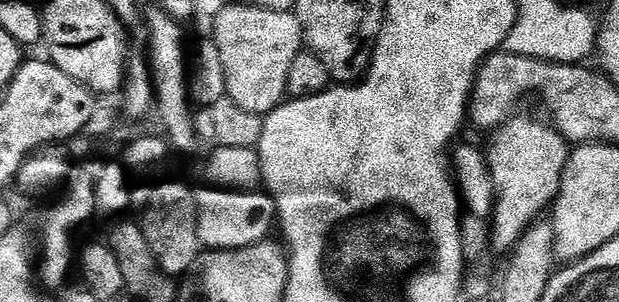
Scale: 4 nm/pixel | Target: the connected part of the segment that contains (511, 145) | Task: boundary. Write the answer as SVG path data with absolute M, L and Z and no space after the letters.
M511 116L493 131L486 150L486 163L494 185L492 246L496 251L514 249L522 233L558 197L562 173L570 159L571 147L549 121Z

